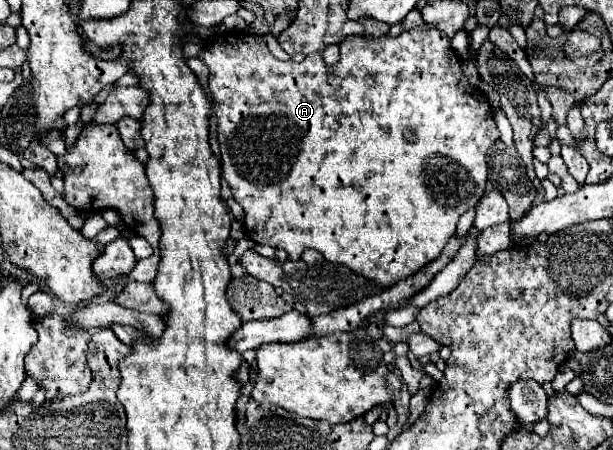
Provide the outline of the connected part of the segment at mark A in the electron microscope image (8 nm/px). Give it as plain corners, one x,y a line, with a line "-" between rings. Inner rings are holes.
412,28
404,30
400,36
382,36
382,38
364,38
364,36
346,36
340,42
340,60
336,66
328,66
322,58
322,52
314,52
304,58
304,62
282,62
276,60
262,36
227,32
218,38
205,42
200,58
208,64
208,90
214,98
216,112
216,132
220,142
220,164
222,178
230,184
234,200
244,208
244,226
246,236
256,244
268,244
272,248
284,248
290,260
298,260
300,254
308,248
318,250
326,260
334,264
344,264
350,270
368,276
382,286
392,286
398,280
414,274
424,264
434,260
448,238
456,232
456,224
460,218
460,210
474,208
488,182
488,162
486,152
500,138
498,126
492,118
490,104
486,96
468,84
460,70
460,62
456,52
450,46
450,40
442,36
436,28

